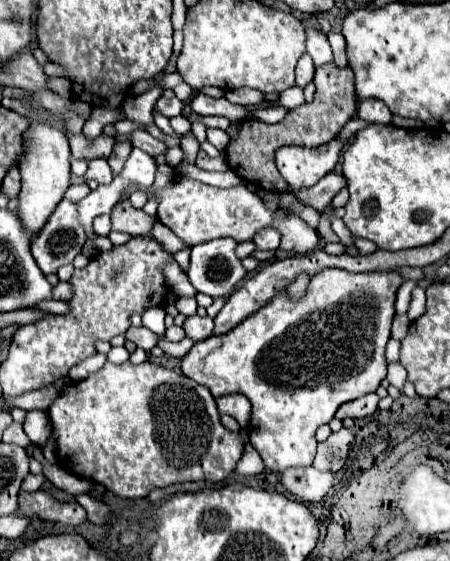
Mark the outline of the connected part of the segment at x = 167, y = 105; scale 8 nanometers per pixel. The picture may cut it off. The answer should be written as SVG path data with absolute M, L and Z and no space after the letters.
M160 98L158 102L156 102L156 108L166 116L166 118L172 118L172 116L178 116L178 114L182 114L182 110L184 110L184 102L180 100L180 98Z

